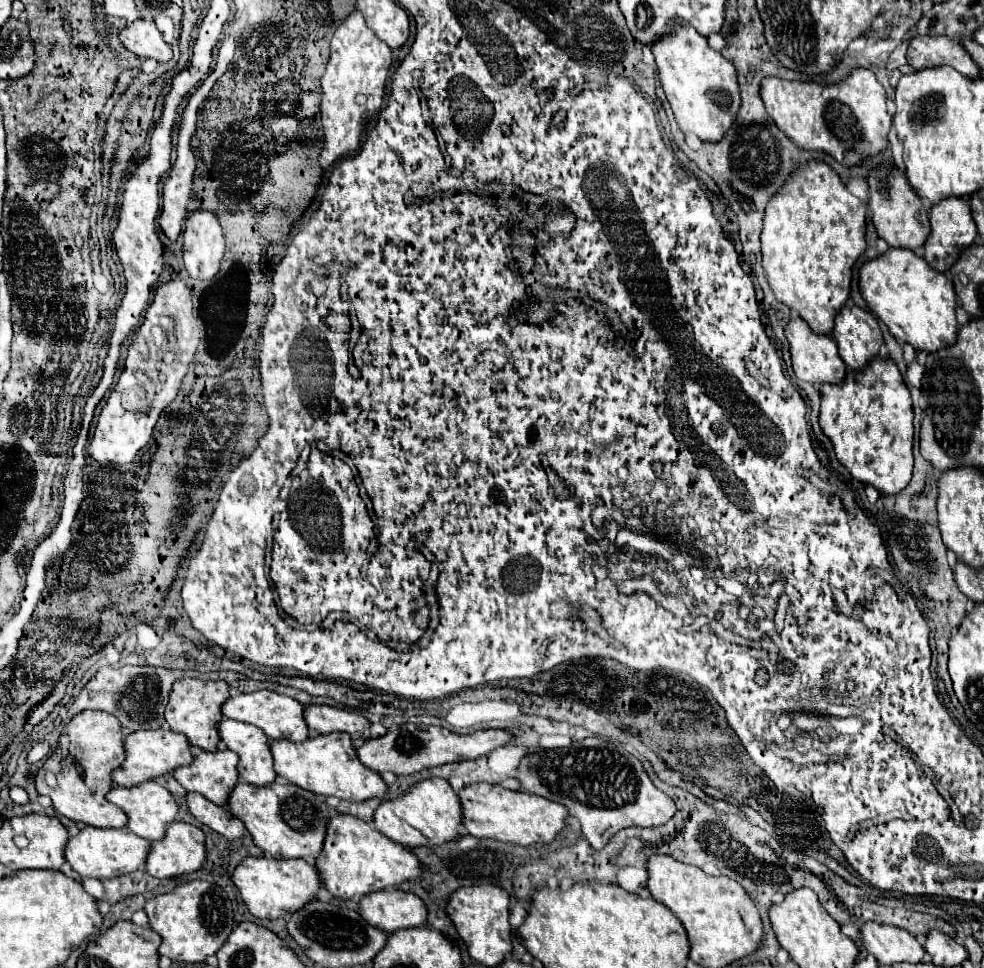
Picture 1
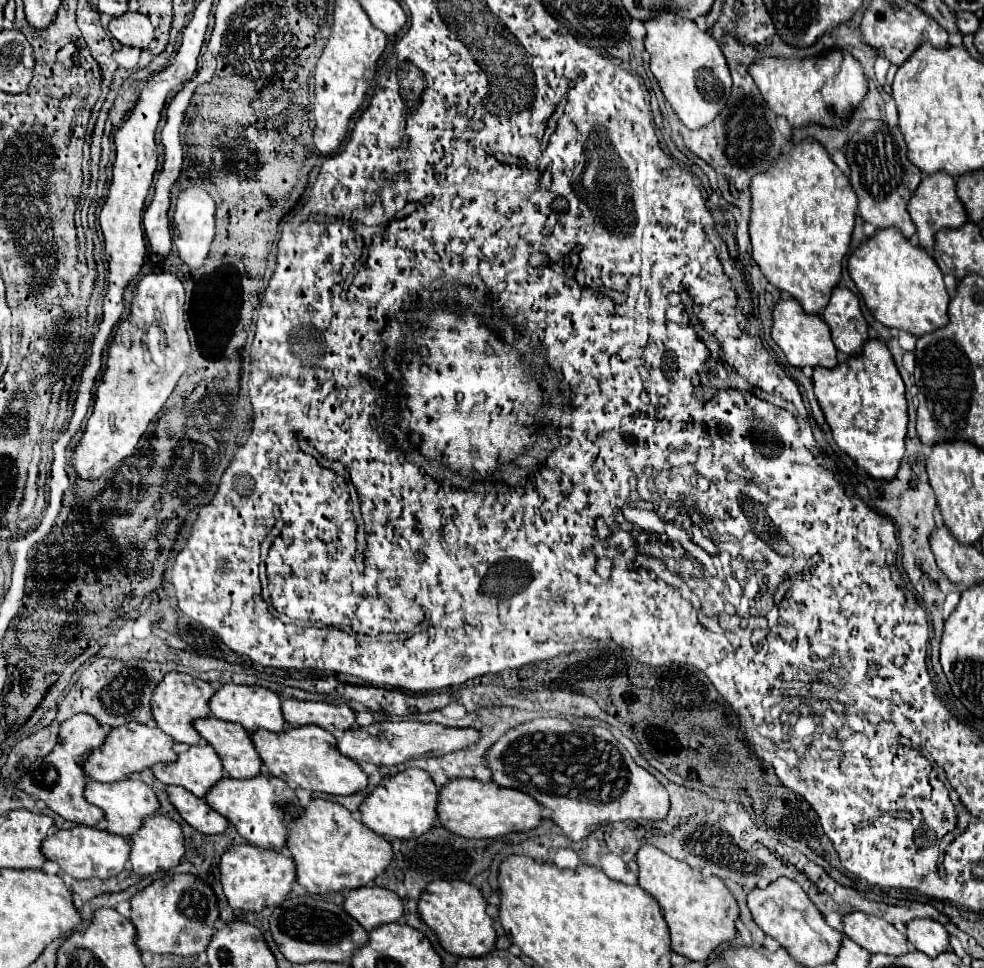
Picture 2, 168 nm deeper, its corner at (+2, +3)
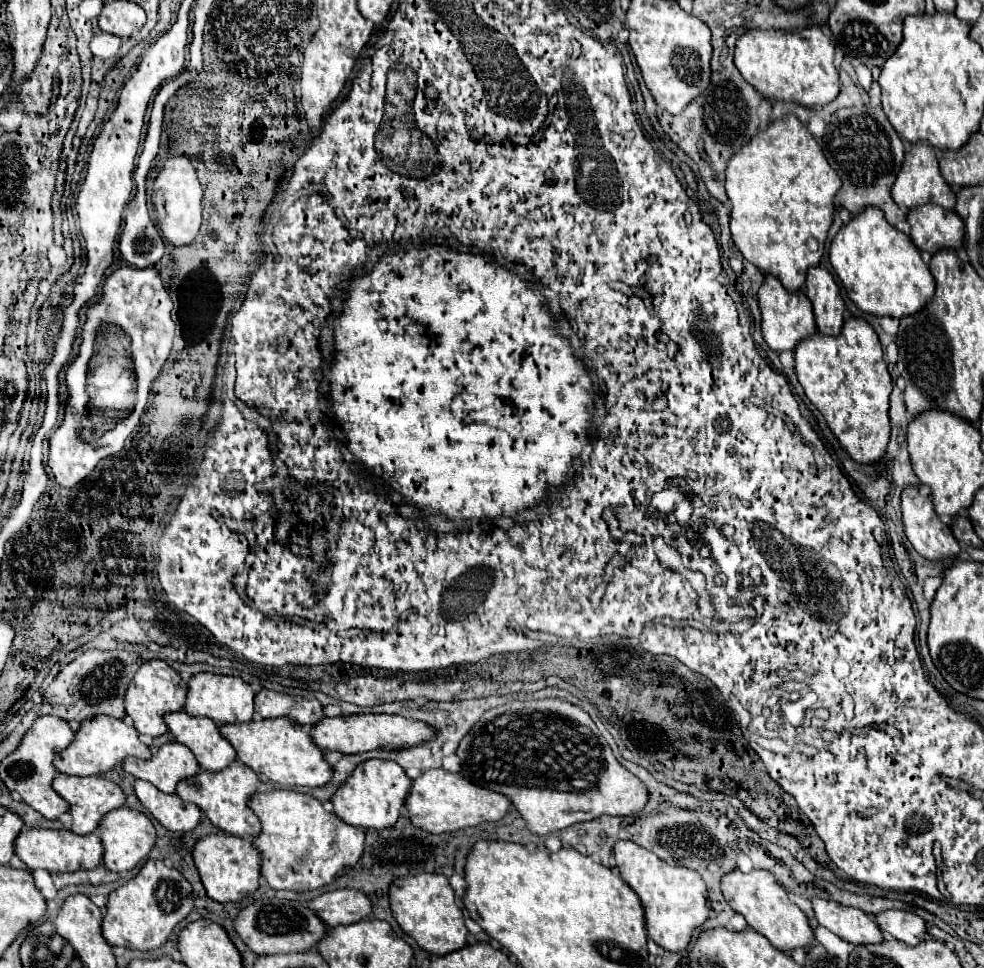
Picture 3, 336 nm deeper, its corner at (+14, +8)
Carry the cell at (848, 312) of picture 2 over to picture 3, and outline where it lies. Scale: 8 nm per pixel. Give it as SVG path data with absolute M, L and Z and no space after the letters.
M815 265L807 271L805 295L813 303L813 315L817 323L817 331L823 335L837 335L843 327L843 299L839 295L839 287L833 275Z

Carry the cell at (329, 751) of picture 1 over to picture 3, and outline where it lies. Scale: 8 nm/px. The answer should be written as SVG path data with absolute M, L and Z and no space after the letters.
M289 717L229 723L221 725L219 733L233 745L239 761L251 767L257 775L265 775L271 783L285 787L323 787L333 777L331 765L323 759L323 751L313 743L309 733L289 721Z

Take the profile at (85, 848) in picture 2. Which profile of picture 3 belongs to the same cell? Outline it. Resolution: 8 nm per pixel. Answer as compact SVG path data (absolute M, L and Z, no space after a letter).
M23 829L15 843L15 855L33 871L33 869L45 869L49 873L71 873L79 869L95 869L101 863L103 857L103 845L97 835L75 835L69 829Z

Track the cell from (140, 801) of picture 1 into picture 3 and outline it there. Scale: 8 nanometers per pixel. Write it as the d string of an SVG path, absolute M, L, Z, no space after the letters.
M57 773L53 779L53 791L57 791L67 803L69 803L69 815L71 815L71 831L77 835L87 835L93 833L99 827L99 821L103 819L105 813L109 813L111 809L117 809L125 803L125 795L123 791L101 777L71 777L71 775L61 775Z

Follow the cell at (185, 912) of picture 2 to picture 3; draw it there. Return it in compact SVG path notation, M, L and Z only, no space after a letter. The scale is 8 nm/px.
M145 861L139 873L123 887L109 893L105 917L101 921L101 933L109 945L121 945L127 949L155 949L161 947L169 933L181 923L193 909L193 895L189 881L177 871L163 865L163 861Z

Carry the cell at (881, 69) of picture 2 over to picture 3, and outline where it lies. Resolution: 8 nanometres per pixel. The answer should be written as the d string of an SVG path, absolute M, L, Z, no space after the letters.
M859 65L855 71L857 71L857 81L859 81L859 85L861 85L865 91L869 91L869 87L871 87L871 83L873 83L869 67L865 67L865 65Z

